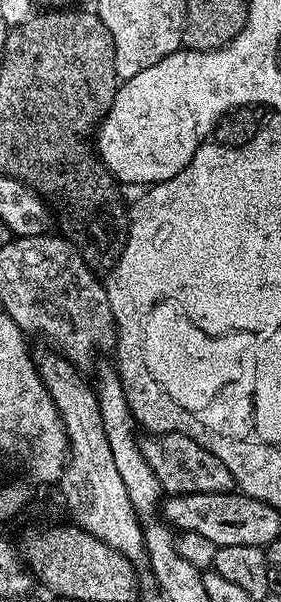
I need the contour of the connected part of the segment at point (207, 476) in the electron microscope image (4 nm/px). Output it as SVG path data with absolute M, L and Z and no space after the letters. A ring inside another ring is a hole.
M167 431L150 434L148 438L149 440L144 440L143 443L145 458L148 459L155 477L159 477L162 492L174 496L234 490L234 479L230 469L223 465L223 461L215 453L201 447L193 439L192 434L183 431Z

